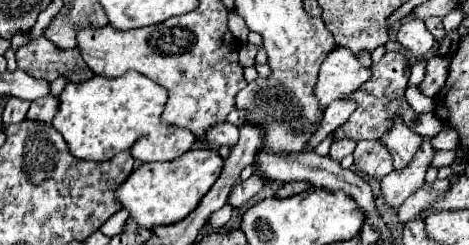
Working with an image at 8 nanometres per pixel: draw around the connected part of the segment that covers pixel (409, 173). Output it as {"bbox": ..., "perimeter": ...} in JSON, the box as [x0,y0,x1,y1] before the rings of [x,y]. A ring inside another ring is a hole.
{"bbox":[382,137,436,209],"perimeter":[[[424,137],[424,143],[420,145],[420,151],[416,151],[416,155],[412,157],[412,163],[400,171],[394,169],[382,179],[382,195],[388,205],[398,209],[404,203],[404,199],[412,195],[412,191],[424,185],[426,169],[430,167],[434,153],[436,149],[432,147],[430,137]]]}

